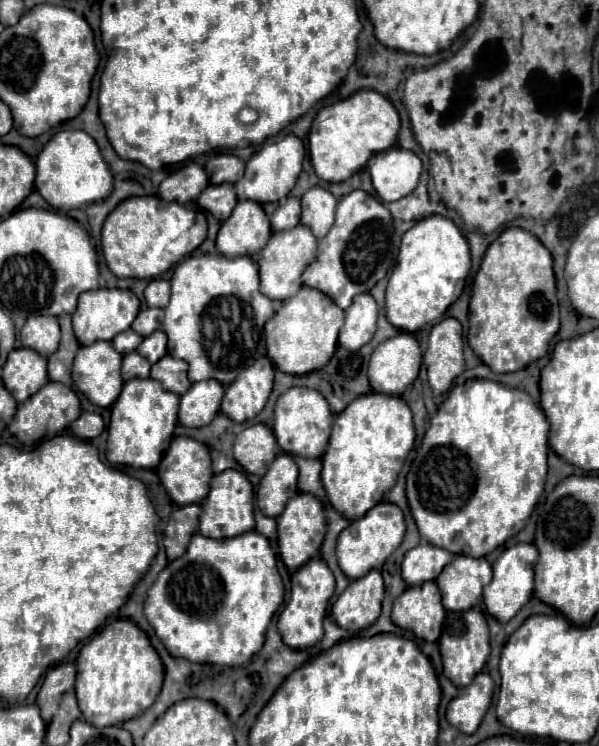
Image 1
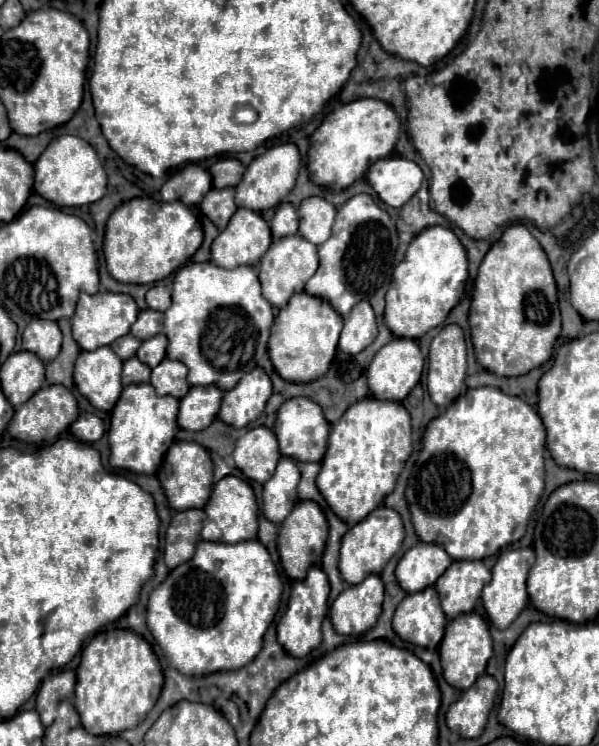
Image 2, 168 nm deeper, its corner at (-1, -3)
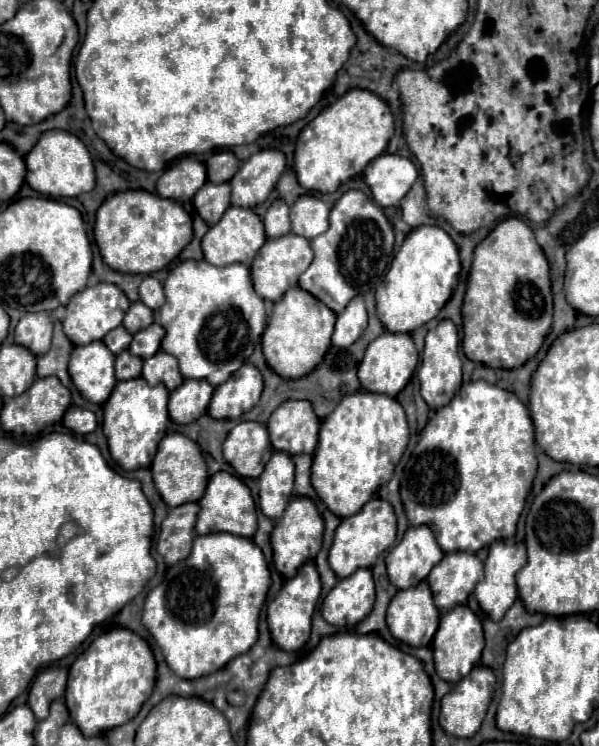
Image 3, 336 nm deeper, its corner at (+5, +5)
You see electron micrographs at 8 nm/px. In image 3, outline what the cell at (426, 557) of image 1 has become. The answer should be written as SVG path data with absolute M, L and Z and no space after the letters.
M428 525L408 527L402 541L388 553L386 567L394 587L408 589L426 579L430 569L444 557Z

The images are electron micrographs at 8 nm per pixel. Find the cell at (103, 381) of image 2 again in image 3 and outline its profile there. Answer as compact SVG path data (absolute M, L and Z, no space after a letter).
M102 341L74 347L68 373L82 397L98 405L102 405L110 397L116 385L114 355Z

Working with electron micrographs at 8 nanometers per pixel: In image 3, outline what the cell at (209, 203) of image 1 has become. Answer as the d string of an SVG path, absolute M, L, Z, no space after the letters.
M210 181L194 195L194 207L198 215L212 227L220 221L224 211L230 207L230 185L212 185Z

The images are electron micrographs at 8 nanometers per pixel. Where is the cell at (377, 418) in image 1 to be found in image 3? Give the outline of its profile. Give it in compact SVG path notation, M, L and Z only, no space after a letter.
M380 393L346 395L322 421L312 463L312 487L338 517L350 517L386 485L408 445L408 421L402 405Z

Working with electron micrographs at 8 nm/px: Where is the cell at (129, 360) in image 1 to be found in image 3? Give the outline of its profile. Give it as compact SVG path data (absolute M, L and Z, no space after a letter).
M128 351L116 355L116 379L118 381L128 381L128 379L140 377L142 375L140 373L142 365L144 365L144 361L140 357L134 357Z

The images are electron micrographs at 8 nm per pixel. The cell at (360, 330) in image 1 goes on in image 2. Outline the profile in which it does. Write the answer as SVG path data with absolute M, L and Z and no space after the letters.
M360 301L358 305L354 305L354 309L344 321L338 347L348 355L356 355L362 349L366 349L376 339L376 335L378 335L378 327L376 327L374 309L368 301Z

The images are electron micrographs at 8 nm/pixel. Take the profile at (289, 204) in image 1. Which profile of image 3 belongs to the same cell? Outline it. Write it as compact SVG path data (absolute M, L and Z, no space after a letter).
M276 199L270 205L270 209L264 215L264 227L268 237L282 237L284 233L290 233L288 213L290 213L290 207L282 199Z

